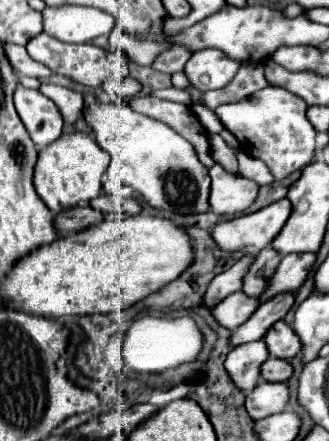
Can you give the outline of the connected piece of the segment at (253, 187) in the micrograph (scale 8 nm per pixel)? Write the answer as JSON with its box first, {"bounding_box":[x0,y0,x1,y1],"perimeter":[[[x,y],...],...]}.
{"bounding_box":[210,164,260,214],"perimeter":[[[220,164],[210,168],[212,188],[210,188],[210,206],[214,214],[240,214],[248,210],[256,198],[260,186],[240,174],[226,172]]]}

